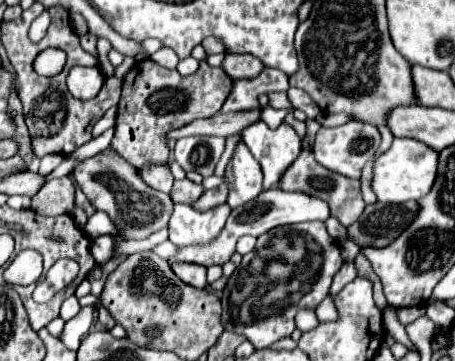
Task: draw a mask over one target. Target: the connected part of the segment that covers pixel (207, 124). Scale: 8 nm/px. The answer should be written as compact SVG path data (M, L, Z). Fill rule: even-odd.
M262 110L250 112L250 114L216 114L212 118L194 120L182 128L174 128L166 132L166 140L178 140L182 136L222 136L228 138L232 134L240 134L248 124L260 118Z

